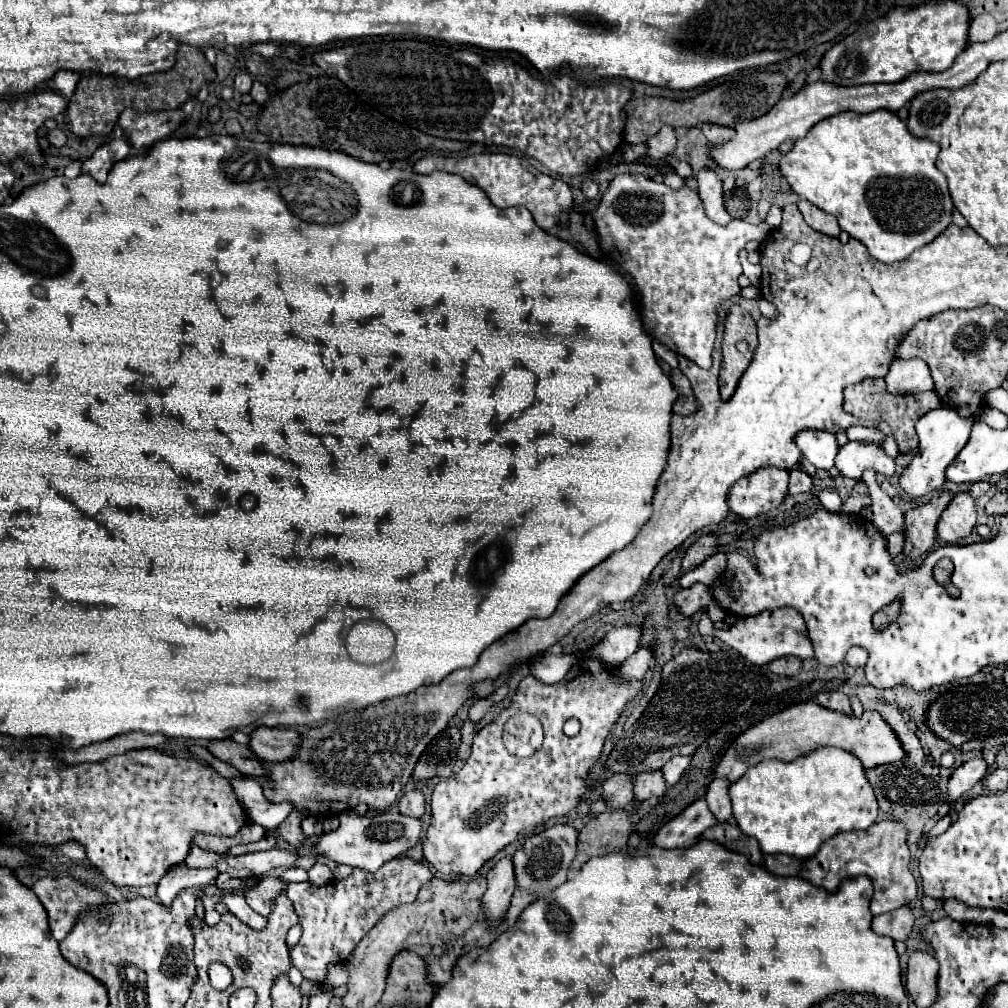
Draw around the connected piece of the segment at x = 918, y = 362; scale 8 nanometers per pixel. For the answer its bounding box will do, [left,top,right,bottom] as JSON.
[886,359,934,395]

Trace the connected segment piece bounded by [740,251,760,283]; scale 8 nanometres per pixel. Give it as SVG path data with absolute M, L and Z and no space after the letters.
M740 251L740 261L742 261L742 267L744 267L744 275L752 283L758 283L760 281L760 265L752 265L750 261L746 261L746 251Z

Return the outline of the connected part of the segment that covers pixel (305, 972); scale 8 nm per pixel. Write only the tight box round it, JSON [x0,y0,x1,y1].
[286,857,434,985]

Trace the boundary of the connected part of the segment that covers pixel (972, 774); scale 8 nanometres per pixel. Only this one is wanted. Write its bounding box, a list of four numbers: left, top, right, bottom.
[948,757,986,803]

